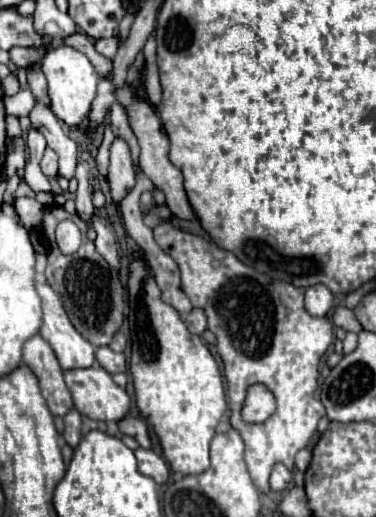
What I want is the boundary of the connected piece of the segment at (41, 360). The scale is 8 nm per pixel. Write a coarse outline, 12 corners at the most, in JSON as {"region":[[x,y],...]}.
{"region":[[39,334],[23,348],[51,414],[73,408],[55,352]]}

